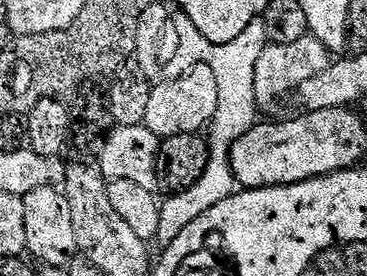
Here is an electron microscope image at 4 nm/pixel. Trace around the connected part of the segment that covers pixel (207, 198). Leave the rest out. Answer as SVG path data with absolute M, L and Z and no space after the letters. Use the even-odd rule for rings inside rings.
M258 18L249 24L249 27L245 28L241 35L237 36L237 39L226 42L224 45L217 45L216 48L209 48L205 42L199 42L199 40L185 40L189 44L185 44L185 62L182 62L182 50L179 50L179 56L177 60L169 66L169 78L176 79L177 76L181 76L191 68L191 62L195 63L197 56L193 56L191 60L191 50L187 54L187 46L195 46L195 48L203 48L205 54L201 56L203 63L209 60L209 66L213 70L214 76L218 82L218 108L215 113L214 120L211 122L207 129L208 146L210 148L209 164L206 166L205 175L201 176L201 180L198 181L192 188L182 190L181 193L170 195L160 205L162 224L160 229L167 233L168 239L173 240L177 238L189 226L197 217L204 215L210 208L215 207L221 202L230 198L234 194L237 188L237 183L232 172L231 164L231 150L233 144L237 142L245 134L245 132L252 129L256 125L257 118L255 118L256 112L259 112L258 102L256 100L256 92L251 90L251 74L253 74L253 64L257 60L257 56L263 56L269 41L266 32L266 26L264 19ZM235 84L239 84L239 92L237 98L239 102L235 104L241 104L241 110L235 110L233 108L233 96L235 96Z

